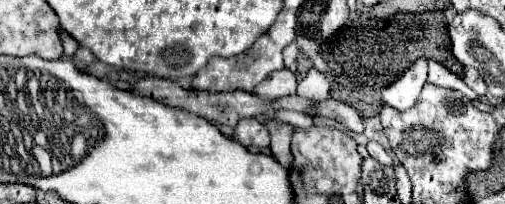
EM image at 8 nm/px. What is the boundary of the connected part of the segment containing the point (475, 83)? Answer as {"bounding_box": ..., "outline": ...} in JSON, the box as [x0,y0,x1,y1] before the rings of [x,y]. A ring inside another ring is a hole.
{"bounding_box":[462,67,486,95],"outline":[[[466,67],[466,69],[464,69],[462,79],[464,79],[466,85],[468,85],[470,89],[474,89],[478,95],[484,95],[484,93],[486,93],[486,83],[482,81],[480,73],[476,73],[472,67]]]}

